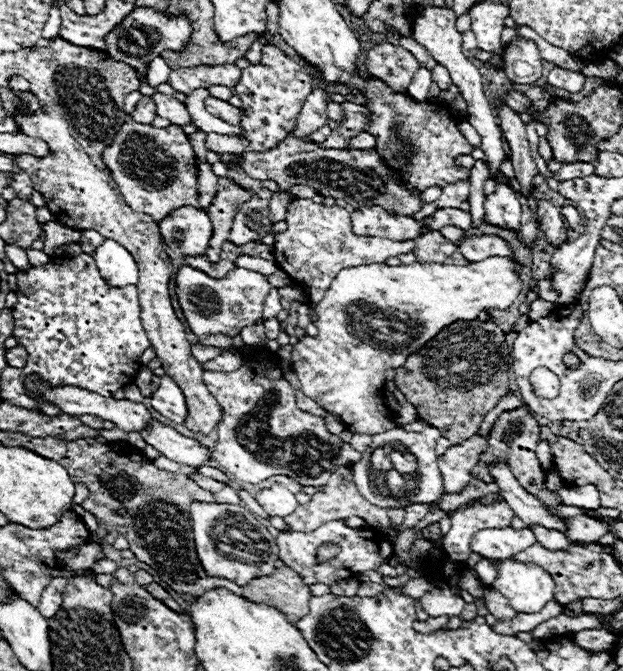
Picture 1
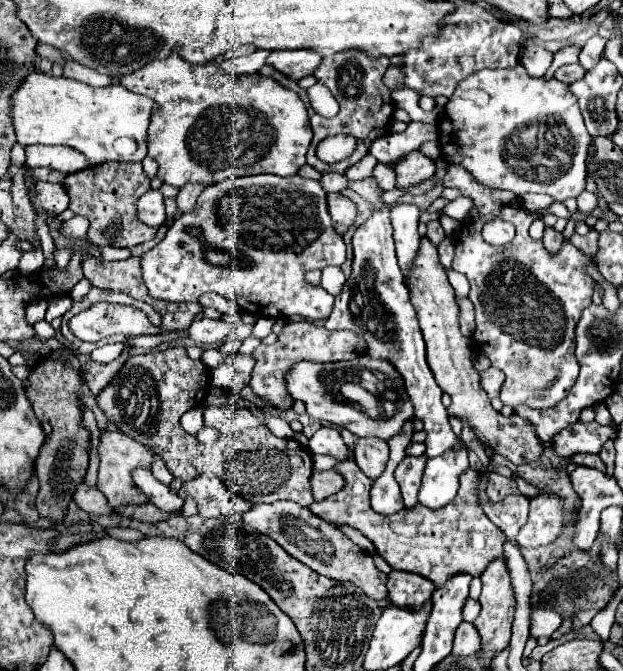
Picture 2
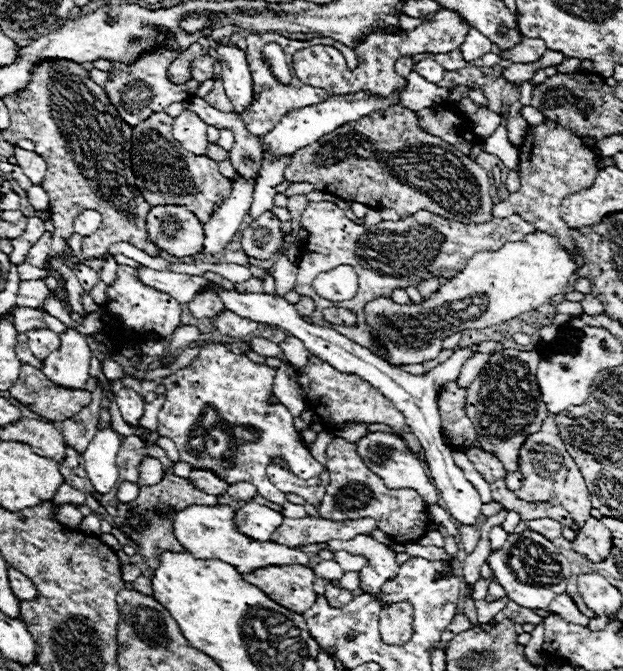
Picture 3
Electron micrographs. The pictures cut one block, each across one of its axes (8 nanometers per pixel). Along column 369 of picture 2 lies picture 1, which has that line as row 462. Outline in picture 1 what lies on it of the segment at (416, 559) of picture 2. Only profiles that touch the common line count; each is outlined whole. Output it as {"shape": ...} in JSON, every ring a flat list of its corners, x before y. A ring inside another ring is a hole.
{"shape":[[516,408,516,410,506,410,506,412,502,412,502,414,496,418,496,422,494,422,494,426,492,426,492,432,490,432,490,436,488,436,488,448,486,448,486,452,480,456,482,464,476,464,476,468,472,470,472,478,478,480,478,482,486,482,486,484,488,484,488,482,494,480,494,478,490,476,488,466,490,466,490,464,506,464,506,466,510,468,510,472,514,474,514,478,520,482,522,488,528,488,528,492,536,494,536,498,544,500,544,504,554,504,554,506,558,506,560,500,558,500,556,494,542,494,546,474,542,472,542,468,540,468,540,464,538,464,538,458,536,458,536,454,534,454,536,444,540,442,538,434,540,434,540,424,538,424,538,420,536,420,526,408]]}

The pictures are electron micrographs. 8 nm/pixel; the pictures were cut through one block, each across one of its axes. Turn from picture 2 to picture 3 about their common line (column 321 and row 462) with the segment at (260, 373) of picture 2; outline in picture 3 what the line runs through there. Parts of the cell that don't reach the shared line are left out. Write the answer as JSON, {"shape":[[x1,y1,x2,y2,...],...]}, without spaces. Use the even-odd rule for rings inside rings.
{"shape":[[334,438,328,448,328,474,330,474,330,484,326,488,326,496,320,506,322,518,342,522,342,520,360,520,360,518,372,518,376,520,376,526,392,536,394,542,418,542,430,526,430,516,428,516,428,506,424,504,422,496,412,490,412,488,400,488,400,490,390,490,386,488,384,480,370,472,364,462,360,460,356,452,356,444,348,442,344,438]]}

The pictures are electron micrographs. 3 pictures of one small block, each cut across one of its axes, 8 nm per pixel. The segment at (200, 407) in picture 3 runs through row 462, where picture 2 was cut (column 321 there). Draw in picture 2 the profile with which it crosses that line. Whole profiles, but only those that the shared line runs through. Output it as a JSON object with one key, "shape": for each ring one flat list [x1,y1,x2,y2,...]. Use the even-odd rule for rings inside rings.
{"shape":[[254,174,228,178,208,186,198,196,196,208,186,214,178,214,164,240,140,260,148,294,156,300,178,304,198,302,202,294,216,292,234,300,244,312,256,318,302,316,308,322,316,322,330,316,334,296,322,286,308,286,304,282,304,274,314,268,322,270,326,266,342,266,346,260,346,244,330,224,326,192,316,180,306,180,302,176,282,178,274,174]]}

